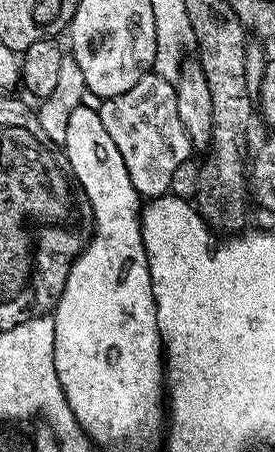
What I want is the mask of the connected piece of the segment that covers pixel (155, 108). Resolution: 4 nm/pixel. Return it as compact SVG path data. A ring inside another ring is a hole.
M149 72L122 96L105 98L99 106L100 119L110 132L110 140L122 152L126 172L130 172L130 184L139 192L141 199L161 198L170 191L170 180L178 164L189 161L193 153L192 142L182 128L178 116L178 100L173 83Z

